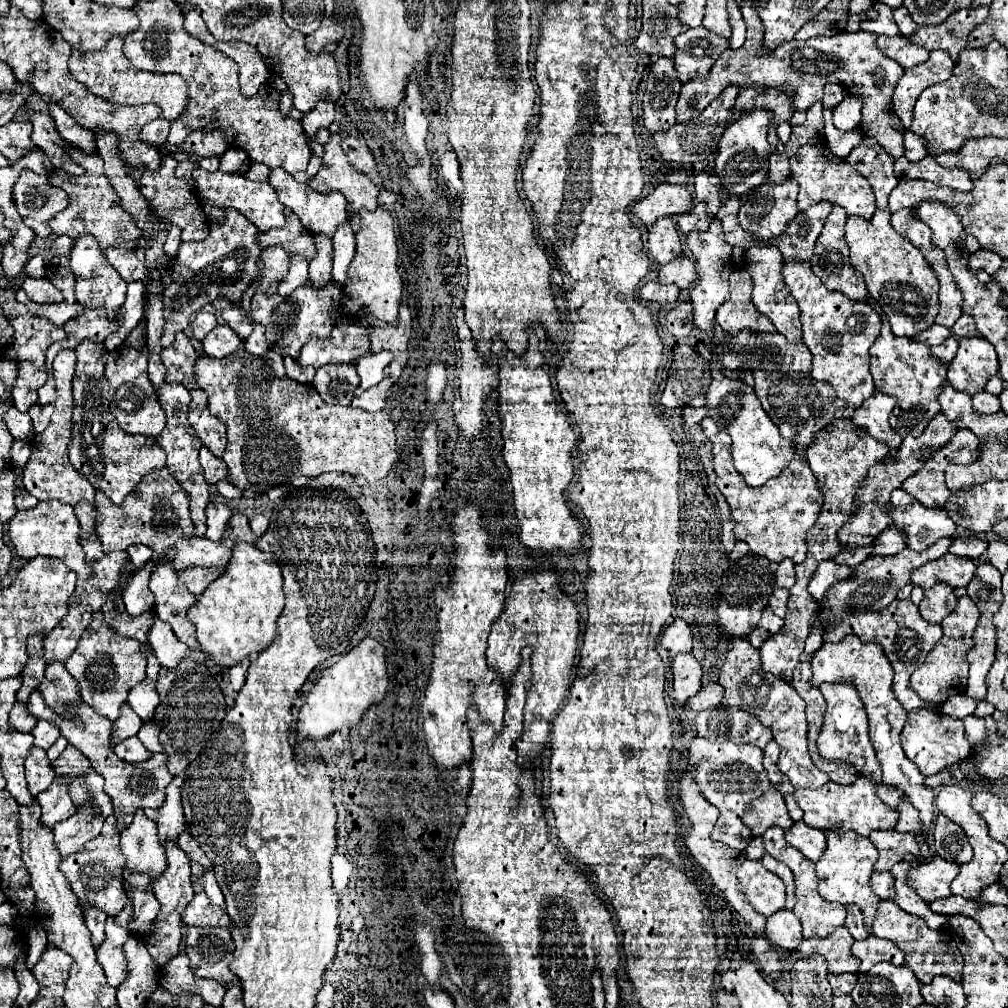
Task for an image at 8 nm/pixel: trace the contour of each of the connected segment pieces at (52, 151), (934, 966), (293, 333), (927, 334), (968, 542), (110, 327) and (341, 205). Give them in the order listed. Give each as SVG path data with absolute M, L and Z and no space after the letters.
M28 105L22 107L22 111L26 115L30 115L30 123L34 127L32 131L32 143L44 151L44 155L52 161L52 165L56 169L64 167L68 173L72 175L82 175L84 173L84 167L80 167L78 163L74 163L72 159L64 159L68 157L66 153L66 141L60 137L56 125L54 125L54 119L48 115L48 113L38 113L34 109L28 109Z
M880 901L880 907L878 907L878 915L872 923L872 929L874 929L874 935L876 937L882 937L882 939L890 939L892 943L896 943L906 959L904 959L904 965L910 967L914 971L914 975L920 979L920 983L930 983L936 975L946 975L954 981L962 981L962 955L958 953L956 945L952 941L944 941L944 935L942 931L932 931L928 929L928 925L924 923L924 919L920 917L914 917L906 911L902 911L896 903L892 901Z
M330 279L324 287L316 289L310 281L306 281L302 287L298 287L296 291L292 291L290 295L282 297L278 293L274 295L266 295L266 293L256 293L252 297L252 317L264 325L266 329L266 341L272 349L276 349L280 355L288 355L292 359L298 359L300 349L304 347L306 339L310 339L310 335L316 337L328 337L332 331L332 313L338 311L340 307L340 299L342 299L342 285L336 283L334 279Z
M932 325L930 329L926 329L926 331L922 331L922 333L916 333L912 339L914 339L914 341L920 341L920 343L926 343L926 345L930 345L930 347L934 347L934 345L944 343L944 339L946 339L948 335L950 335L950 329L940 327L940 325Z
M954 537L948 551L958 557L968 557L968 559L978 559L984 555L988 543L978 537Z
M86 309L82 311L82 315L74 317L72 321L64 323L64 331L66 331L66 339L60 343L54 343L48 353L46 353L46 365L50 369L54 357L58 355L58 351L62 349L74 349L82 339L94 339L98 343L102 343L112 331L116 331L120 325L120 319L116 317L114 321L110 321L104 315L104 309Z
M282 169L270 171L270 185L276 189L280 203L292 209L310 233L326 233L328 237L332 237L332 233L336 231L334 223L346 221L346 199L342 193L316 193L310 185L296 183L294 177L290 173L284 173Z

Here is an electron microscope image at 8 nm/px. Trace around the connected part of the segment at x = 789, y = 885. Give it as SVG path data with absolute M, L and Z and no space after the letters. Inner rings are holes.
M764 855L764 859L762 859L762 865L768 869L768 871L772 871L772 873L776 873L782 881L784 881L784 885L786 885L786 909L794 909L794 903L796 903L796 897L794 897L794 875L792 875L792 871L782 863L782 861L778 861L778 859L774 859L772 855Z

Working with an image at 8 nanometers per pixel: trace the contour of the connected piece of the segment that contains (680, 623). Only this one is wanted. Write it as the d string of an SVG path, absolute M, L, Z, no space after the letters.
M678 617L670 627L664 629L660 643L662 643L662 647L668 649L672 655L676 655L676 653L686 653L686 651L692 651L694 633L692 633L690 625L688 625L684 619Z

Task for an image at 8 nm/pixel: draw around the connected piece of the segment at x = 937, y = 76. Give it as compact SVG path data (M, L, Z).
M930 51L930 57L926 63L906 69L904 77L896 85L894 99L892 99L894 113L900 117L902 127L906 131L912 125L914 103L920 97L920 93L926 87L948 79L952 75L952 67L954 67L954 61L950 59L950 55L946 51Z

